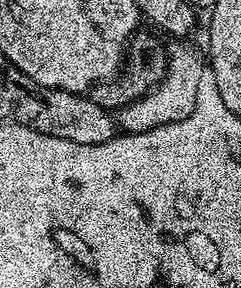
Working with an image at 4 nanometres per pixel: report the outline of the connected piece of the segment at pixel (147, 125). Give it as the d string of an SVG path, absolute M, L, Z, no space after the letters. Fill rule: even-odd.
M192 42L173 43L176 45L168 48L168 69L163 78L145 96L115 113L114 119L125 133L154 130L158 126L190 118L190 113L194 111L194 101L198 98L198 82L202 78L206 60L201 49L199 52L194 45L188 43Z

